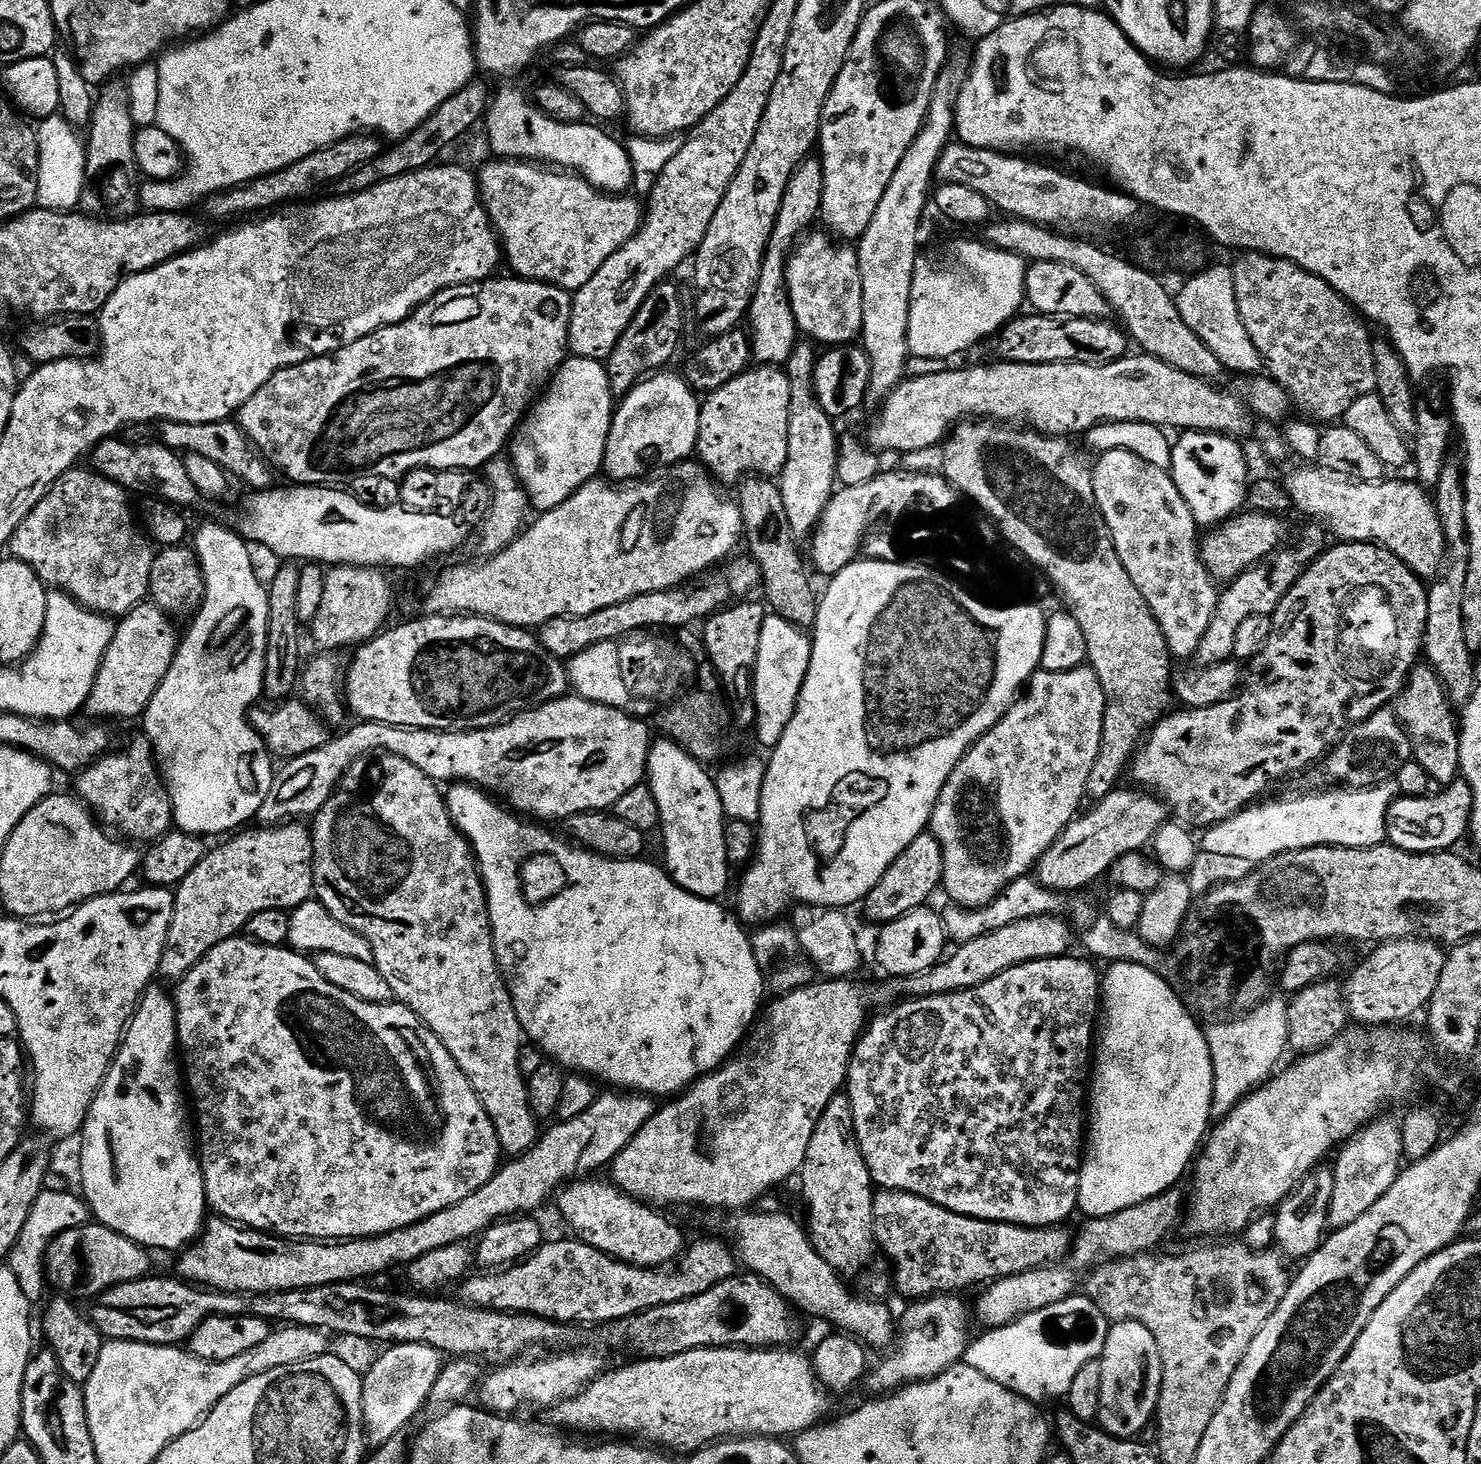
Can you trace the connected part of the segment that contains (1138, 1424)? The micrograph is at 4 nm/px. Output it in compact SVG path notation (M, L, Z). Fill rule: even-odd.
M1122 1320L1113 1323L1108 1329L1104 1355L1099 1359L1102 1366L1102 1398L1100 1399L1099 1427L1112 1436L1136 1438L1139 1431L1153 1423L1156 1407L1160 1401L1162 1390L1162 1358L1158 1354L1158 1342L1154 1342L1154 1334L1133 1320Z

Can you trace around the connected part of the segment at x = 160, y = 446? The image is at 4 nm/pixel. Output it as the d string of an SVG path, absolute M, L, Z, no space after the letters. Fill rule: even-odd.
M124 438L103 440L97 448L92 449L90 460L96 463L93 464L95 471L101 476L110 478L115 484L120 484L133 493L160 491L167 503L177 506L192 504L198 499L196 486L190 480L190 474L186 474L184 456L161 442L134 445Z

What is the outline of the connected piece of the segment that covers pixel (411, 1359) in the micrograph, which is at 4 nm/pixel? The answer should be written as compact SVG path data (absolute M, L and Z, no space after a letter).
M393 1344L383 1349L384 1353L372 1364L372 1369L364 1376L364 1426L366 1435L373 1445L385 1444L390 1438L401 1435L404 1427L426 1408L434 1382L444 1369L445 1357L437 1350L425 1344Z

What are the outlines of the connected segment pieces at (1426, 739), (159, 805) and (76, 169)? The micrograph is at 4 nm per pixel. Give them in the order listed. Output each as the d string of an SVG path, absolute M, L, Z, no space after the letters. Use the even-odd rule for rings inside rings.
M1431 666L1413 668L1404 691L1395 701L1394 711L1412 740L1414 759L1429 778L1440 786L1456 781L1460 776L1460 726L1457 713L1452 713L1454 705L1435 669Z
M137 734L121 752L116 751L109 751L83 769L75 777L75 791L79 799L83 800L109 829L121 828L125 837L133 836L128 837L133 841L155 842L169 832L174 821L172 799L168 786L160 775L160 766L156 763L152 743L147 736Z
M60 114L49 116L37 131L36 137L40 143L40 165L36 202L39 207L49 208L55 212L70 212L80 208L88 154L81 133L79 136L76 132L79 131Z

